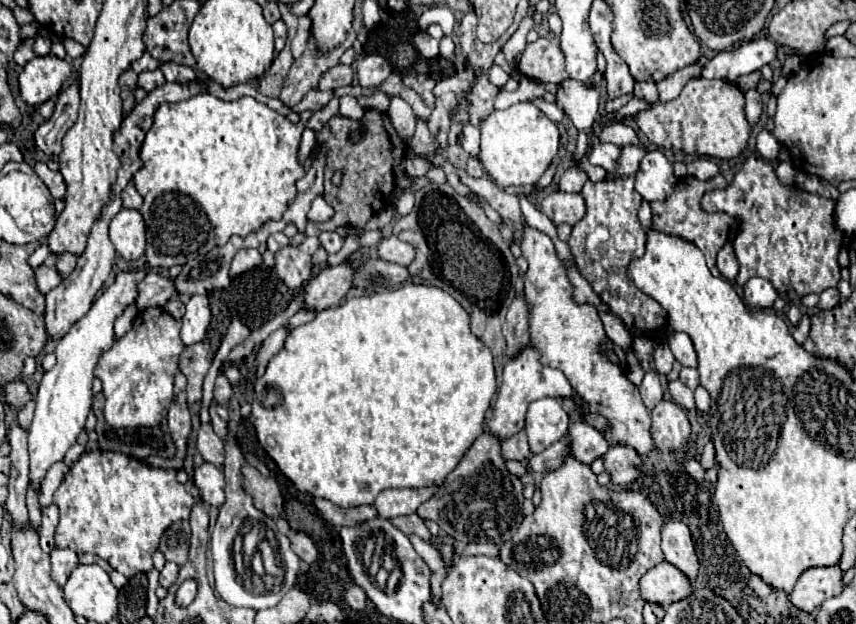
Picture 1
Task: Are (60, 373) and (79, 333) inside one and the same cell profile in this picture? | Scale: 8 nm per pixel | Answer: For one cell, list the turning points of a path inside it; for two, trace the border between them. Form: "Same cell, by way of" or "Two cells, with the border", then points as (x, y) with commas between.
Same cell, by way of (77, 355)

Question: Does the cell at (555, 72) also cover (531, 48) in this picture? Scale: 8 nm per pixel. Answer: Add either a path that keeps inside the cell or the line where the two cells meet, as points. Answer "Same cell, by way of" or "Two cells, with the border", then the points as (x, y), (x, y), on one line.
Same cell, by way of (553, 72)

